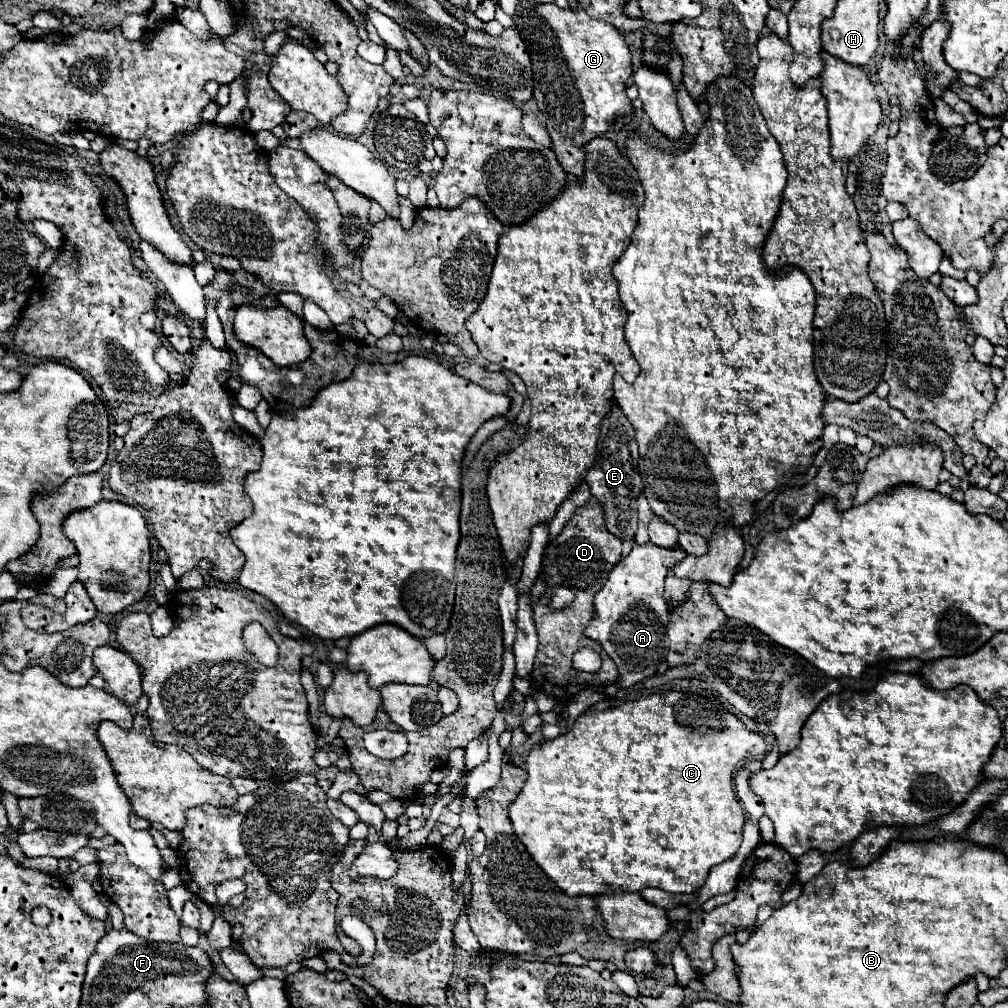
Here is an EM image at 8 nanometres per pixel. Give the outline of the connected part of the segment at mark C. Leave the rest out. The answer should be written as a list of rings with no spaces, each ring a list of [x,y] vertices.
[[[668,691],[666,695],[652,693],[648,697],[628,701],[624,705],[606,711],[584,711],[574,721],[574,727],[568,733],[532,745],[526,757],[528,779],[524,789],[510,805],[510,821],[516,837],[524,843],[530,857],[568,895],[598,895],[614,889],[642,891],[646,887],[658,887],[668,893],[692,893],[696,891],[696,887],[704,885],[710,867],[724,863],[738,851],[742,843],[742,829],[746,817],[744,817],[744,807],[734,793],[732,777],[744,761],[750,761],[762,753],[766,753],[766,743],[758,733],[746,729],[742,721],[738,721],[730,711],[726,711],[716,701],[696,693],[682,693],[682,691]]]

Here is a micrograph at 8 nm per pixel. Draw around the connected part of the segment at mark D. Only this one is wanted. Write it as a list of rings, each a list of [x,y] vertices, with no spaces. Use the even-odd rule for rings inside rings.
[[[590,497],[586,505],[576,509],[574,517],[564,525],[562,535],[550,541],[546,549],[544,565],[542,565],[546,593],[538,597],[532,607],[534,625],[540,637],[532,681],[546,695],[556,697],[556,699],[566,699],[566,695],[576,695],[586,685],[608,685],[616,681],[616,675],[618,675],[616,663],[612,663],[608,653],[602,651],[600,643],[584,635],[584,627],[594,619],[596,591],[606,583],[612,567],[620,561],[620,557],[622,557],[622,543],[612,533],[608,533],[604,507],[600,507],[600,503],[596,503],[594,497]],[[552,585],[566,585],[576,593],[576,599],[564,611],[554,613],[546,607]],[[582,647],[590,647],[602,657],[602,667],[598,673],[582,673],[572,667],[572,655]]]

